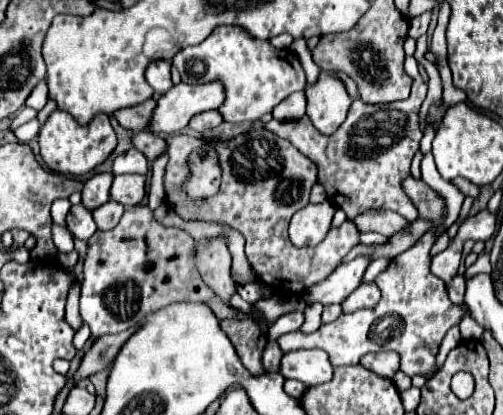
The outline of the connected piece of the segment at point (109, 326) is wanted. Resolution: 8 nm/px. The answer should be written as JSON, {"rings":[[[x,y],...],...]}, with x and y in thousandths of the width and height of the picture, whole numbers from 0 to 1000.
{"rings":[[[272,494],[264,508],[249,508],[241,537],[221,557],[189,557],[173,586],[169,614],[169,667],[161,682],[161,769],[177,783],[185,817],[217,802],[241,802],[292,769],[292,759],[324,745],[348,725],[419,725],[427,711],[408,692],[388,643],[392,590],[388,576],[352,547],[316,547],[304,508],[292,494]]]}

